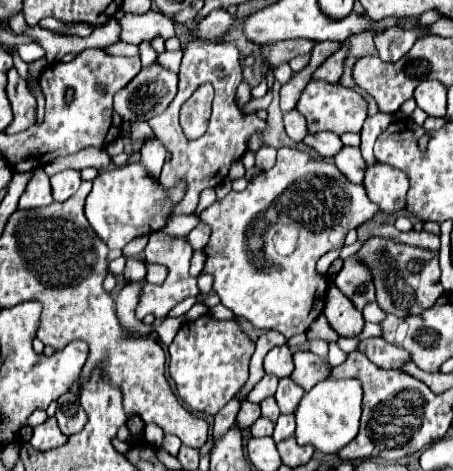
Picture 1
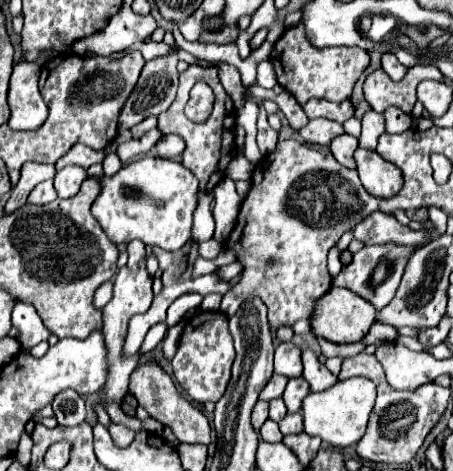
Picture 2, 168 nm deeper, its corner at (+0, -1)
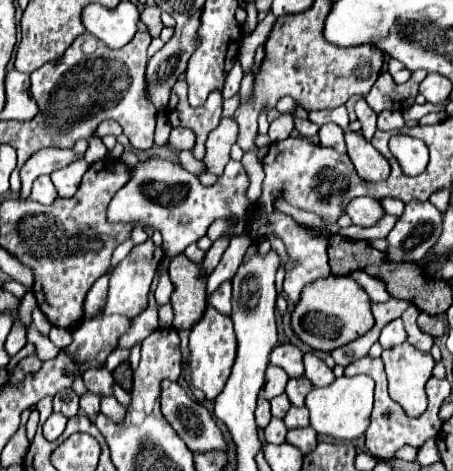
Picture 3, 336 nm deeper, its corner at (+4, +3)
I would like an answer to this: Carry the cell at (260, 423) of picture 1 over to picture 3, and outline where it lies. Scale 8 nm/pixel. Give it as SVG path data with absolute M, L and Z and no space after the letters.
M272 418L270 424L264 428L264 440L270 444L282 444L286 432L288 428L284 426L284 422L280 418Z

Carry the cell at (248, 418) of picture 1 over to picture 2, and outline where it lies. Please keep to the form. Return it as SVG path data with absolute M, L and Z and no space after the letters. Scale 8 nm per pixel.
M260 400L260 402L256 404L254 412L252 412L252 426L254 426L254 430L258 432L266 420L268 420L268 402L262 402L262 400Z

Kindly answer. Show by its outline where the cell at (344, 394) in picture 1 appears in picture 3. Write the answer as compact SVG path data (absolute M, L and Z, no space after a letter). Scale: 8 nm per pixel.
M342 376L336 378L330 386L312 388L306 396L306 408L310 410L310 426L324 436L332 436L334 440L354 440L362 436L370 424L372 412L372 396L374 396L374 380L370 376Z

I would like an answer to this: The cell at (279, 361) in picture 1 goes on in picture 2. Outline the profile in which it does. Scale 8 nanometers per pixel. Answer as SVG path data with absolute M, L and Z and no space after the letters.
M282 342L276 348L276 358L274 358L274 372L284 374L288 378L298 378L302 376L302 350L292 344L292 342Z

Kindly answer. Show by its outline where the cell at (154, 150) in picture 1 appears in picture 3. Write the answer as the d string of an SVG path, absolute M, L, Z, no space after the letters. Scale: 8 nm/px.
M172 128L168 146L174 150L190 150L194 144L194 132L190 128Z

